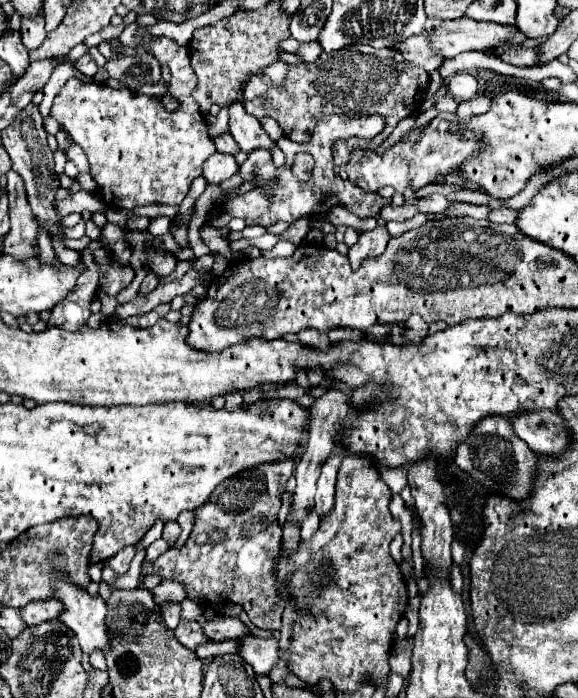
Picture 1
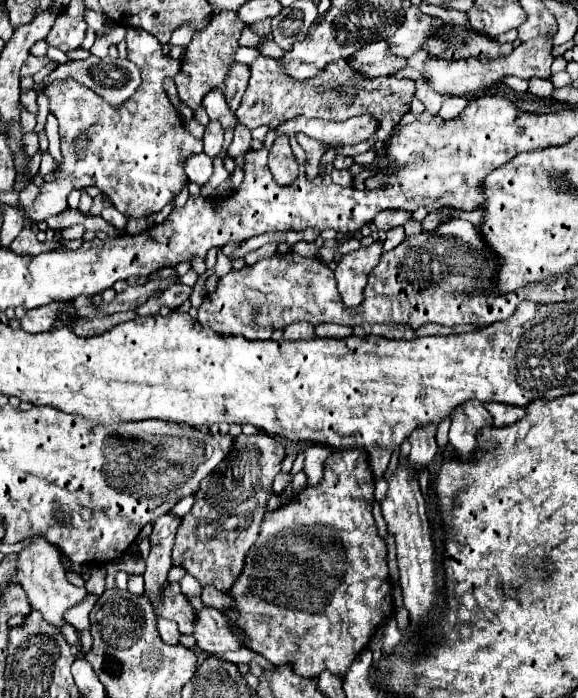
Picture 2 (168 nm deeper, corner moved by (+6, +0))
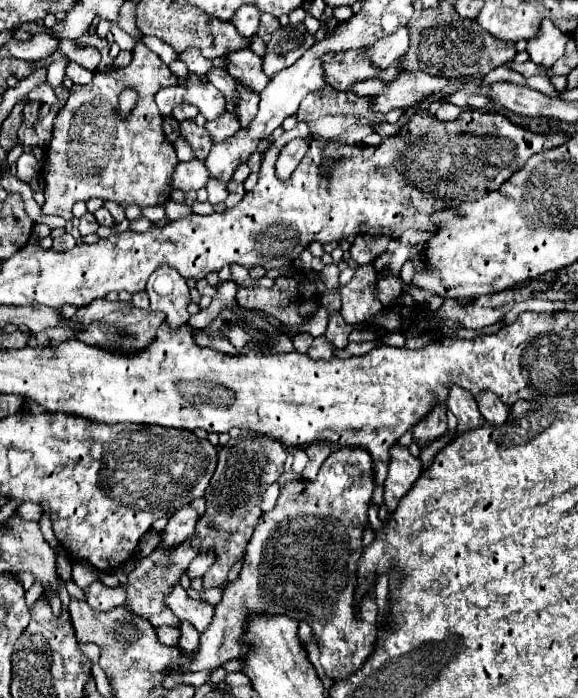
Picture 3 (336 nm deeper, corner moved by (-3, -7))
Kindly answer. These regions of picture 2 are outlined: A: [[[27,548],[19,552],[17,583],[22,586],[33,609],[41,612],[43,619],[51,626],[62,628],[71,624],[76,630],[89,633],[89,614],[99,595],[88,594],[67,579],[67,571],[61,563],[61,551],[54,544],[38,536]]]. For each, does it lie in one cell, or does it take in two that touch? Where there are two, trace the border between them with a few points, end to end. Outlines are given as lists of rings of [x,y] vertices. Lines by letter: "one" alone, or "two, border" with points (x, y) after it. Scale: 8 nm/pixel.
A: two, border (89, 594), (63, 614), (63, 618), (68, 623)

